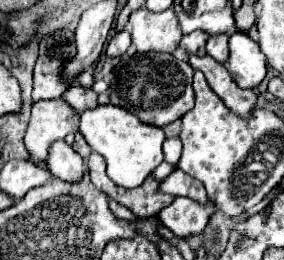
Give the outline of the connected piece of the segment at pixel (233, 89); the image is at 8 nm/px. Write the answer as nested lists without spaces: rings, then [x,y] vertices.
[[[190,56],[188,60],[192,64],[192,68],[204,72],[210,88],[224,100],[224,104],[236,112],[238,116],[252,116],[252,110],[256,108],[256,100],[258,100],[258,94],[254,90],[244,90],[240,88],[232,76],[226,72],[226,68],[212,60],[210,56]]]

